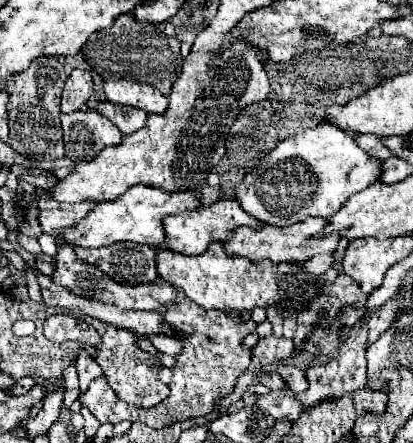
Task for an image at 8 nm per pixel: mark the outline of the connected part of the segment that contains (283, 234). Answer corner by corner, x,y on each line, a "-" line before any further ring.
307,218
307,220
297,222
293,226
285,226
285,228
263,226
261,230
239,226
231,234
231,238
223,242
223,246
225,246
227,256
241,256
241,258
247,258
251,262
261,262
261,260
271,260
273,264
279,264
279,262
305,262
315,254
321,254
321,252
333,254
335,252
339,236
327,234
327,236
317,238
317,234
325,228
325,222
327,222
325,218

